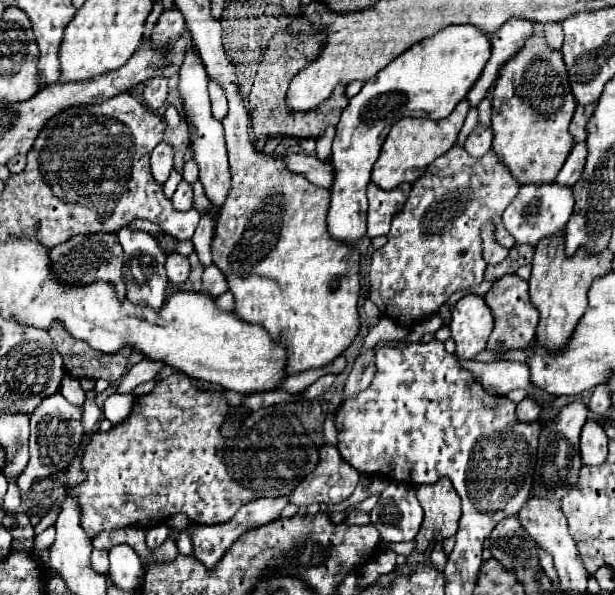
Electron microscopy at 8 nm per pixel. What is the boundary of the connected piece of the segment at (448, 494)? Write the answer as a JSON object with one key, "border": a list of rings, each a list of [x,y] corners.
{"border":[[[441,478],[435,484],[419,486],[417,500],[425,510],[425,520],[421,524],[415,542],[417,542],[417,552],[425,554],[435,534],[439,534],[441,538],[455,536],[457,522],[461,516],[461,502],[447,478]]]}

